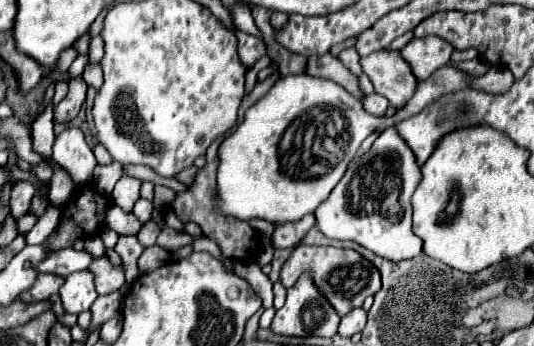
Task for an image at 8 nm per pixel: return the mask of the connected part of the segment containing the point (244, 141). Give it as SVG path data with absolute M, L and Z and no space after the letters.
M443 66L417 86L413 98L403 110L395 116L379 118L367 114L353 94L331 80L307 74L279 78L271 90L245 112L237 130L219 146L213 210L239 222L249 222L253 218L267 220L275 226L297 222L305 214L313 214L317 206L327 200L361 142L373 130L385 130L421 112L427 104L447 92L471 86L483 92L503 94L511 84L513 74L507 68L491 66L485 76L473 78L465 72Z

